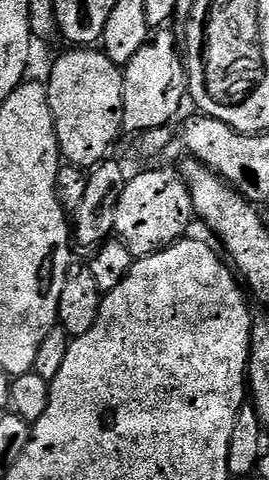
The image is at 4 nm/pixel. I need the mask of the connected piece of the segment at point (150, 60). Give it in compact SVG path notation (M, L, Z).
M169 28L160 29L124 67L124 133L144 134L169 126L178 114L183 98L187 96L184 88L187 70L179 54L177 38L171 31Z

